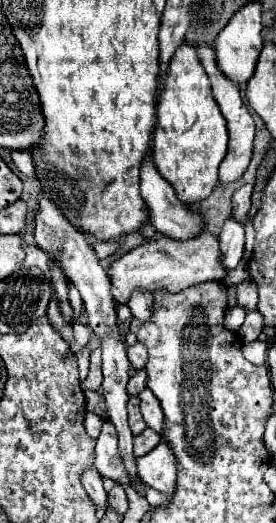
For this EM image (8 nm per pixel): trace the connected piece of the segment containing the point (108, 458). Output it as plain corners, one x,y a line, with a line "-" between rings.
104,422
104,426
102,426
102,432
96,442
94,466
102,478
110,478
110,480
126,484
126,486
132,486
136,480
124,466
124,460
118,450
118,434
116,434
116,428
112,426
112,422

